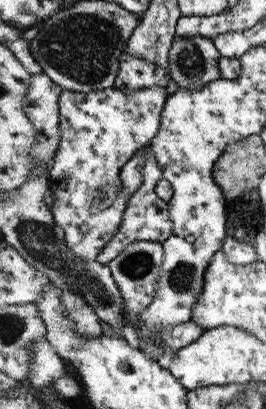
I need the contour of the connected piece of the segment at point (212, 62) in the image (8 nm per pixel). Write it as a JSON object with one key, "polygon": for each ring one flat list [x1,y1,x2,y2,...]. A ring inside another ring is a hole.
{"polygon":[[205,36,178,38,171,50,172,79,179,88,196,90,222,79,223,54,215,39]]}

